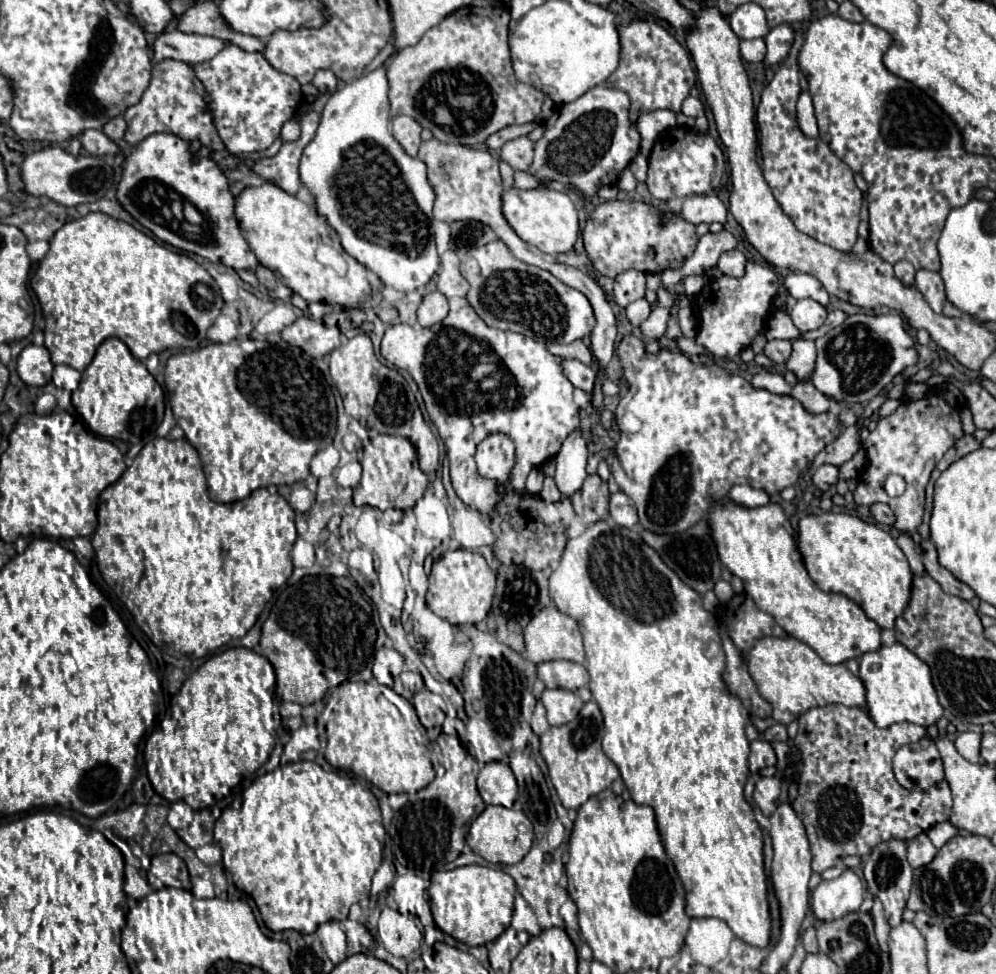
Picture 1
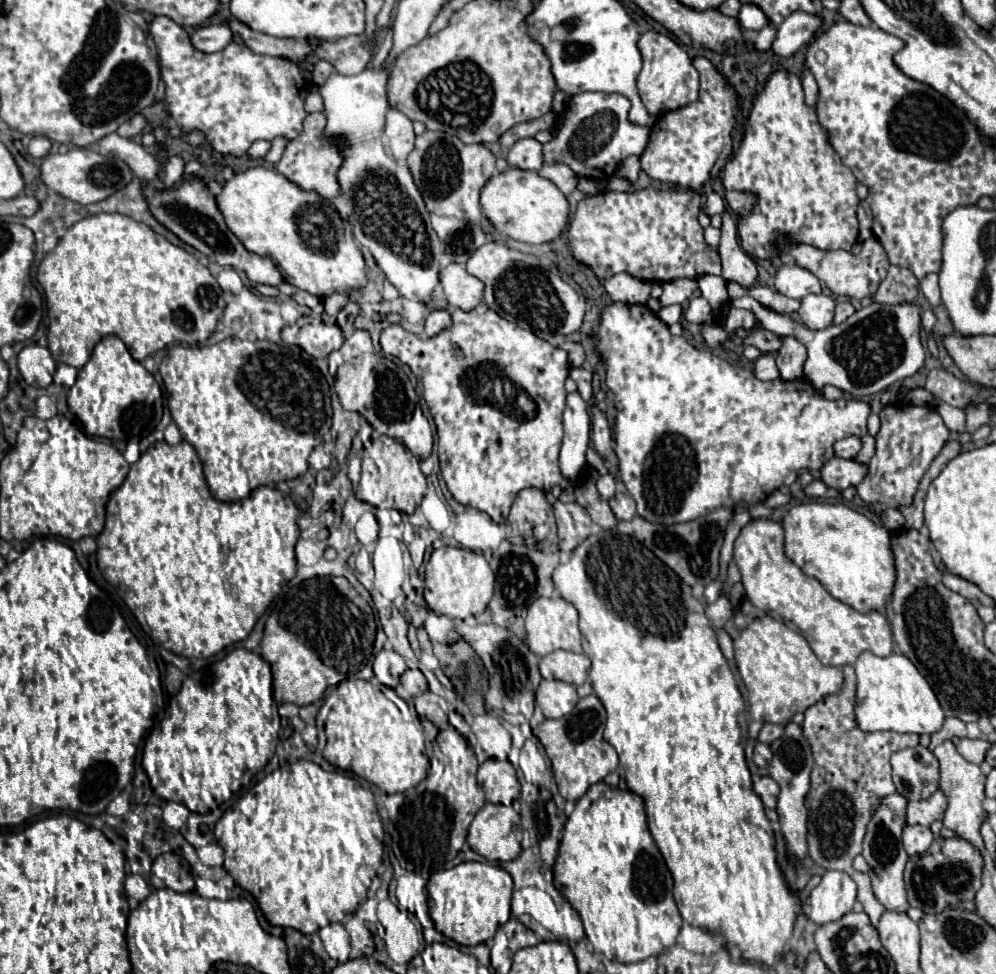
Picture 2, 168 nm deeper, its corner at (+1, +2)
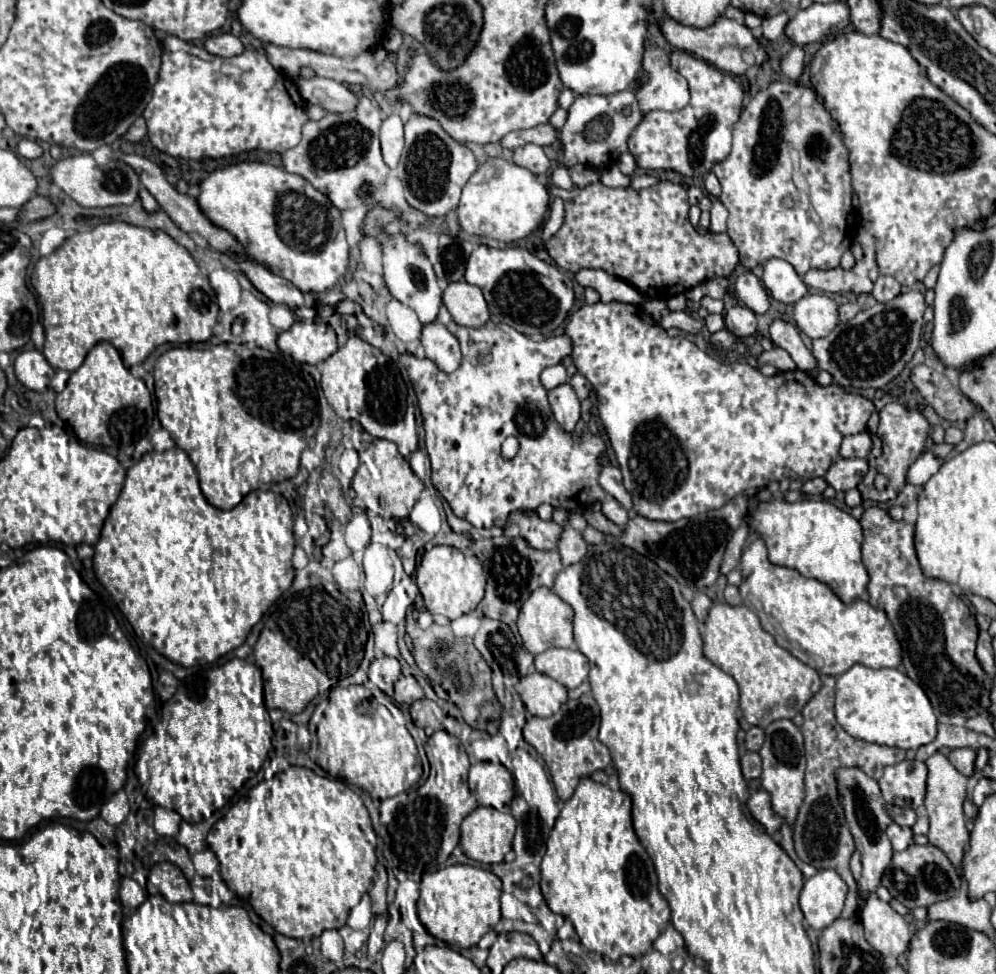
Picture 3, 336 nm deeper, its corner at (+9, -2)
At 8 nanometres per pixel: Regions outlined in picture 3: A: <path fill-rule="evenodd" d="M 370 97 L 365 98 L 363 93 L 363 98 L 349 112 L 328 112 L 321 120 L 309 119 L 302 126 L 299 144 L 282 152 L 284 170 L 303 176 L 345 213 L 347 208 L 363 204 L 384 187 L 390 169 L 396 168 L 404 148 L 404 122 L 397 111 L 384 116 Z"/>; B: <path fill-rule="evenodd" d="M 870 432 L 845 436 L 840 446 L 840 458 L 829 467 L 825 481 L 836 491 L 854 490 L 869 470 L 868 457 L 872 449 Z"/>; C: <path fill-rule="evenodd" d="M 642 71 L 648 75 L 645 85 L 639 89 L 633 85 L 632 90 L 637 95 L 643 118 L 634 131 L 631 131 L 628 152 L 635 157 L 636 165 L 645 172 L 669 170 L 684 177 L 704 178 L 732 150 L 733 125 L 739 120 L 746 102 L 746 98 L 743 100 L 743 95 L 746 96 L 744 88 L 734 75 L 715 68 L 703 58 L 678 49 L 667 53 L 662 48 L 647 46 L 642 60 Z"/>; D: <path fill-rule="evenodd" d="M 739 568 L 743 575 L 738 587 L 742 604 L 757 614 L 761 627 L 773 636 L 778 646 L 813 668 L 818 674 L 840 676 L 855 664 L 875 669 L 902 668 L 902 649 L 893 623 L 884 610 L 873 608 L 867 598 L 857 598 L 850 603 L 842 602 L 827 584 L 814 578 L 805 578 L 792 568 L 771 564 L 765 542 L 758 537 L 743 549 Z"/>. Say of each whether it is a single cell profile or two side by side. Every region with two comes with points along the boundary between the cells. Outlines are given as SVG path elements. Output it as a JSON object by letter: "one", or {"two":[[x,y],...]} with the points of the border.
{"A":{"two":[[384,116],[379,126],[379,146],[382,159],[390,168]]},"B":{"two":[[840,457],[863,457],[867,459]]},"C":{"two":[[668,53],[670,65],[687,83],[689,99],[680,109],[655,109],[643,115]]},"D":"one"}

